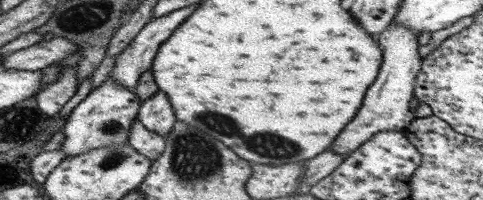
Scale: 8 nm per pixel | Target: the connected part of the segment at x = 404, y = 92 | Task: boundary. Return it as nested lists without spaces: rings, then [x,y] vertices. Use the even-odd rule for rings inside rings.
[[[391,22],[381,34],[377,36],[377,42],[383,46],[383,62],[379,68],[379,74],[375,82],[367,88],[365,98],[353,120],[339,132],[339,136],[331,144],[331,152],[347,157],[355,148],[359,148],[371,134],[382,130],[401,131],[413,119],[413,113],[409,111],[409,100],[412,98],[416,74],[421,66],[421,58],[418,54],[417,36],[401,26]]]

